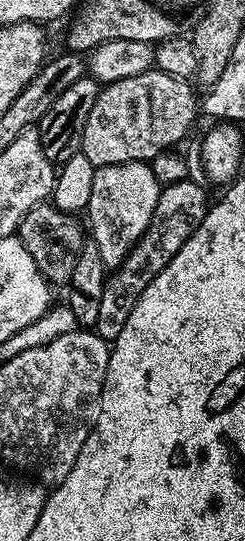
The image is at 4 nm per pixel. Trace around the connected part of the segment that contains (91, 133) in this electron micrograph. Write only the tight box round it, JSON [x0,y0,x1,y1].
[80,69,198,168]

